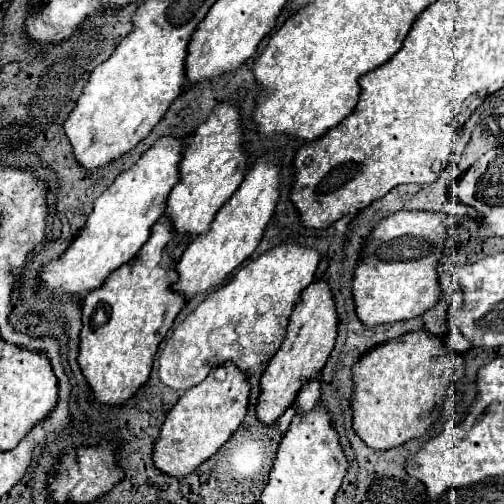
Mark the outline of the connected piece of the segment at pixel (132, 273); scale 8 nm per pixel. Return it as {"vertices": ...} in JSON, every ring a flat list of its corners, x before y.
{"vertices":[[160,217,160,221,156,221,156,225,152,227,150,239,142,245,136,257,128,265,122,265,120,269,112,271,108,281,104,281,100,289,94,289,92,293,84,297,84,303,82,303,84,327,80,333,78,363,92,387,96,401,110,403,110,405,124,403,148,381,156,349,186,303,186,297,180,295,180,291,172,289,176,279,170,277,170,271,174,273,174,267,180,261,184,249,186,249,184,241,176,241,176,233,172,233,172,221,168,221,168,217]]}

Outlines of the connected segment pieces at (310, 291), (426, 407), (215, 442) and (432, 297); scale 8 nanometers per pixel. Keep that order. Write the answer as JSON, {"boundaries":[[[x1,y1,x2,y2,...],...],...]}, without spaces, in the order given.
{"boundaries":[[[318,279,304,289,302,301,294,307,290,315,286,339,282,341,278,353,270,359,268,369,260,379,262,393,256,409,258,409,258,419,262,423,266,425,274,423,284,413,284,409,294,403,298,391,322,371,334,349,336,335,338,335,338,313,332,289,328,279]],[[424,331,406,333,400,339,392,339,388,343,376,345,352,369,354,381,356,381,356,391,352,397,354,431,372,449,400,447,412,439,426,435,428,431,432,431,434,421,438,421,438,417,442,415,444,403,448,399,450,383,464,379,464,373,466,373,464,365,466,365,466,359,462,355,450,351,440,337,432,337,432,333,424,333]],[[228,363,228,375,220,383,214,375,208,375,202,383,188,389,180,401,168,413,160,439,154,447,154,465,174,477,184,477,192,473,200,463,212,457,240,427,246,417,248,401,250,401,250,379,238,365]],[[398,211,386,219,382,219,362,249,362,261,356,269,352,281,352,293,356,303,356,315,364,325,380,325,380,323,394,323,406,321,412,317,420,317,440,301,440,279,438,279,438,263,442,259,442,251,448,243,448,229,450,217,442,211]]]}

